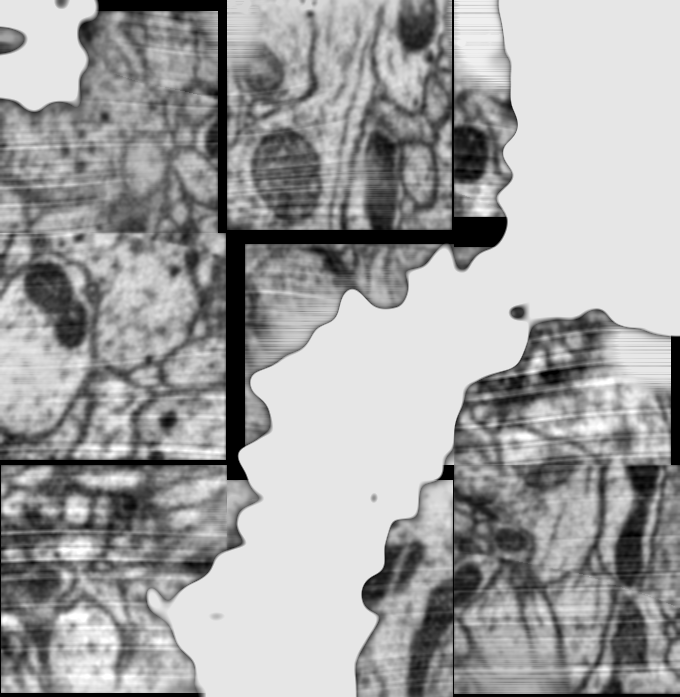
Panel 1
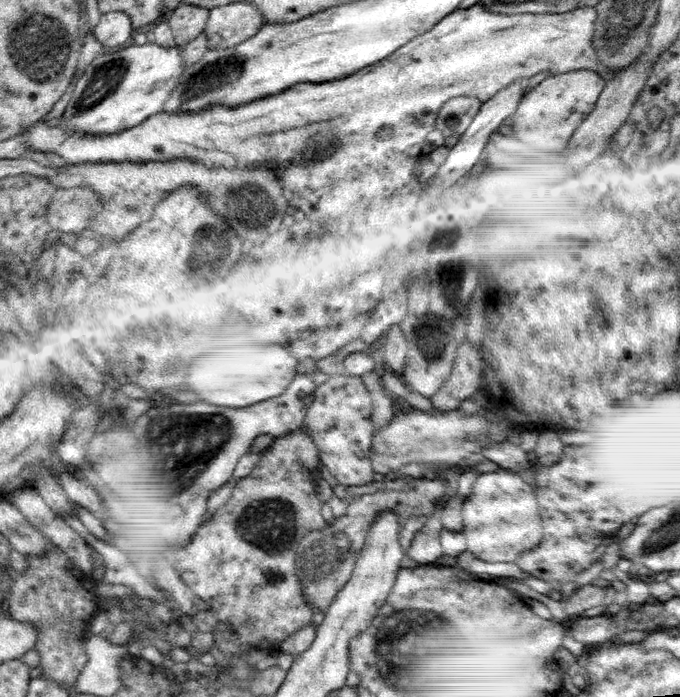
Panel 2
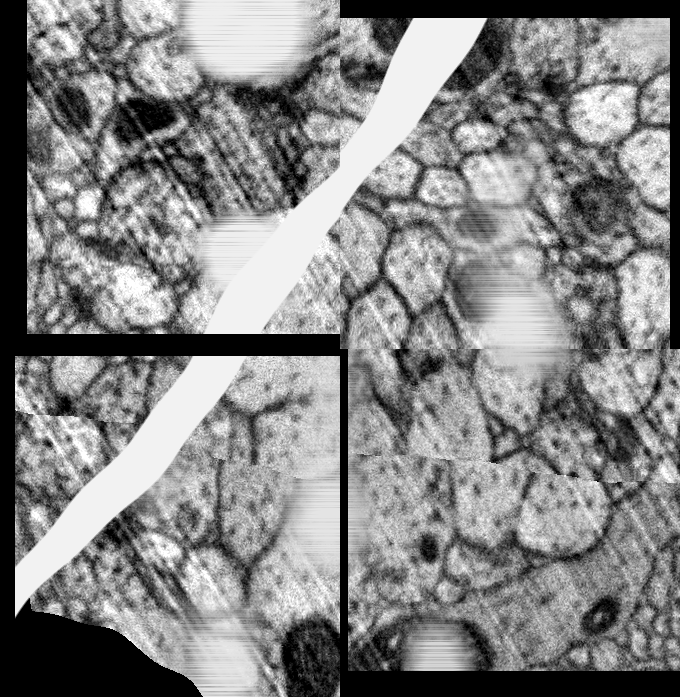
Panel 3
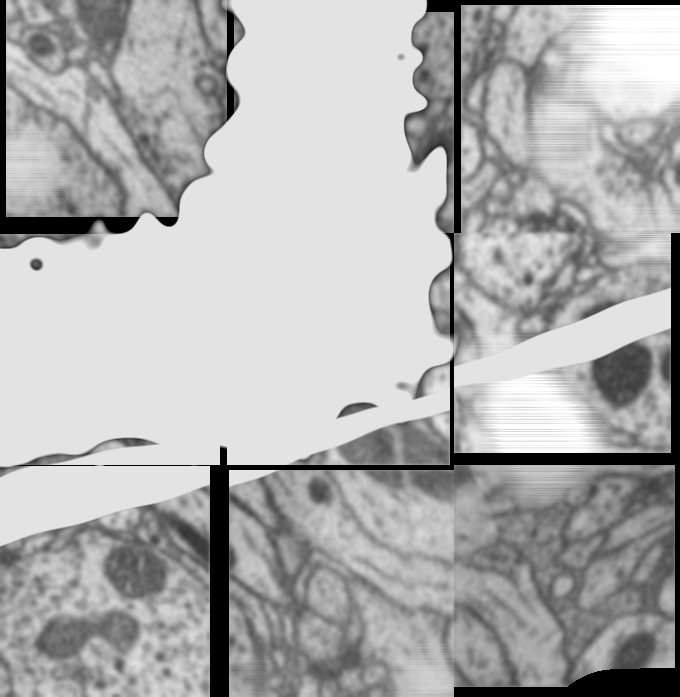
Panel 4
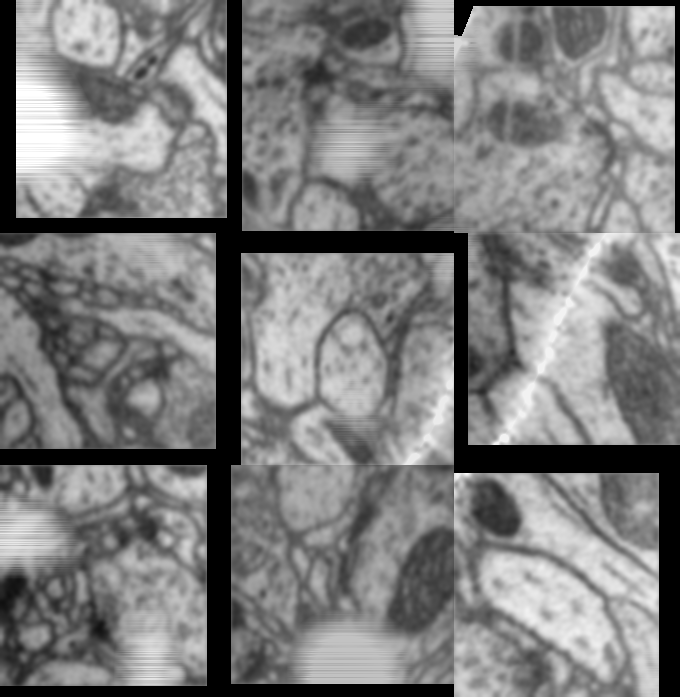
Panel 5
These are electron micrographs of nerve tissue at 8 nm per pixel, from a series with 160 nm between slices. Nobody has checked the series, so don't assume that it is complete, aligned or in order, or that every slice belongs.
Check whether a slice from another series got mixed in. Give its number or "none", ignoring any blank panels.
3

